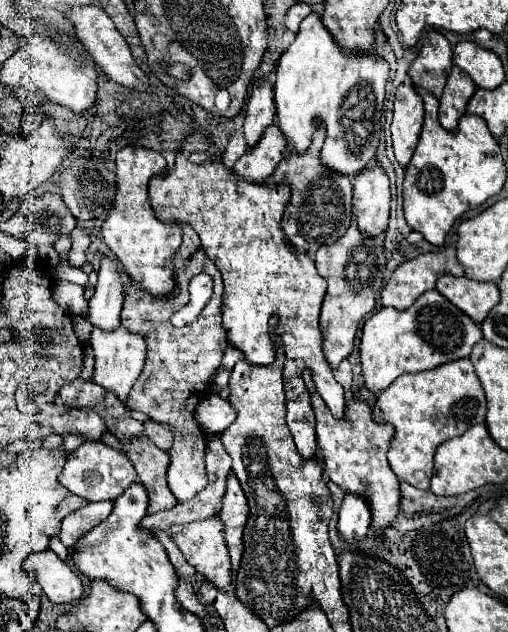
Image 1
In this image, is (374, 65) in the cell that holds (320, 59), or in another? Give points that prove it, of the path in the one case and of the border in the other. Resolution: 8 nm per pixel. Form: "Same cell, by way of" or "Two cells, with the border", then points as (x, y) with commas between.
Same cell, by way of (347, 60)

